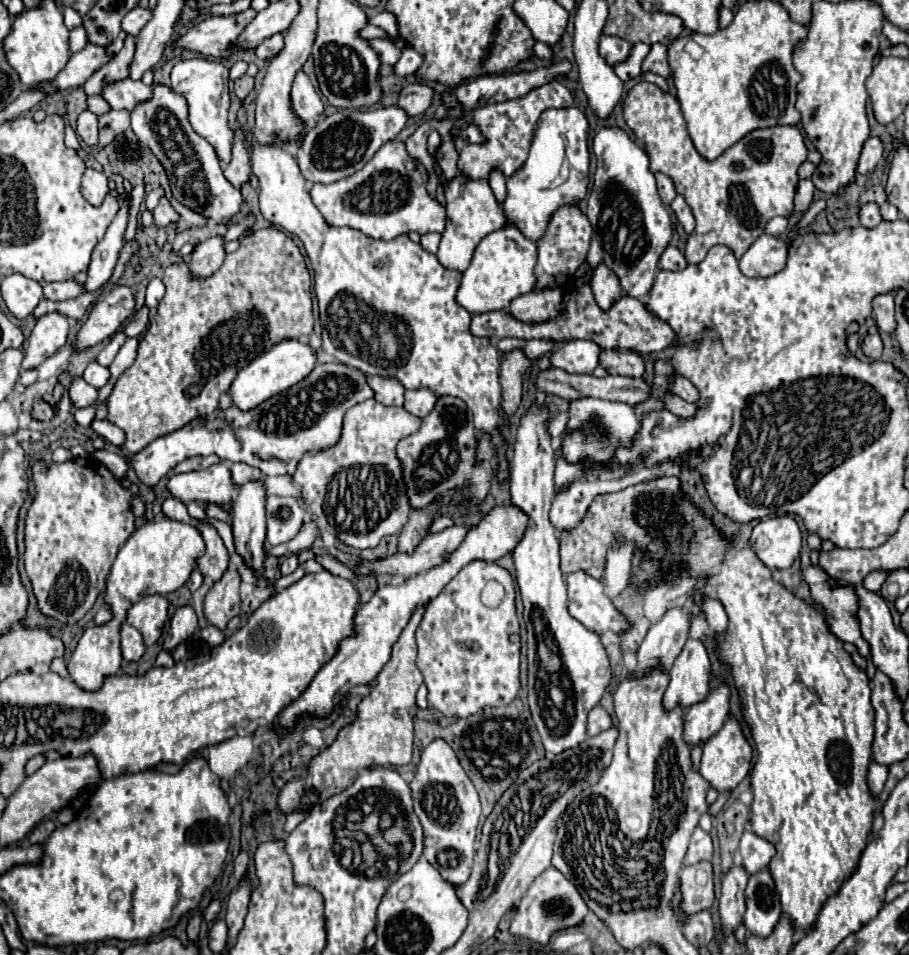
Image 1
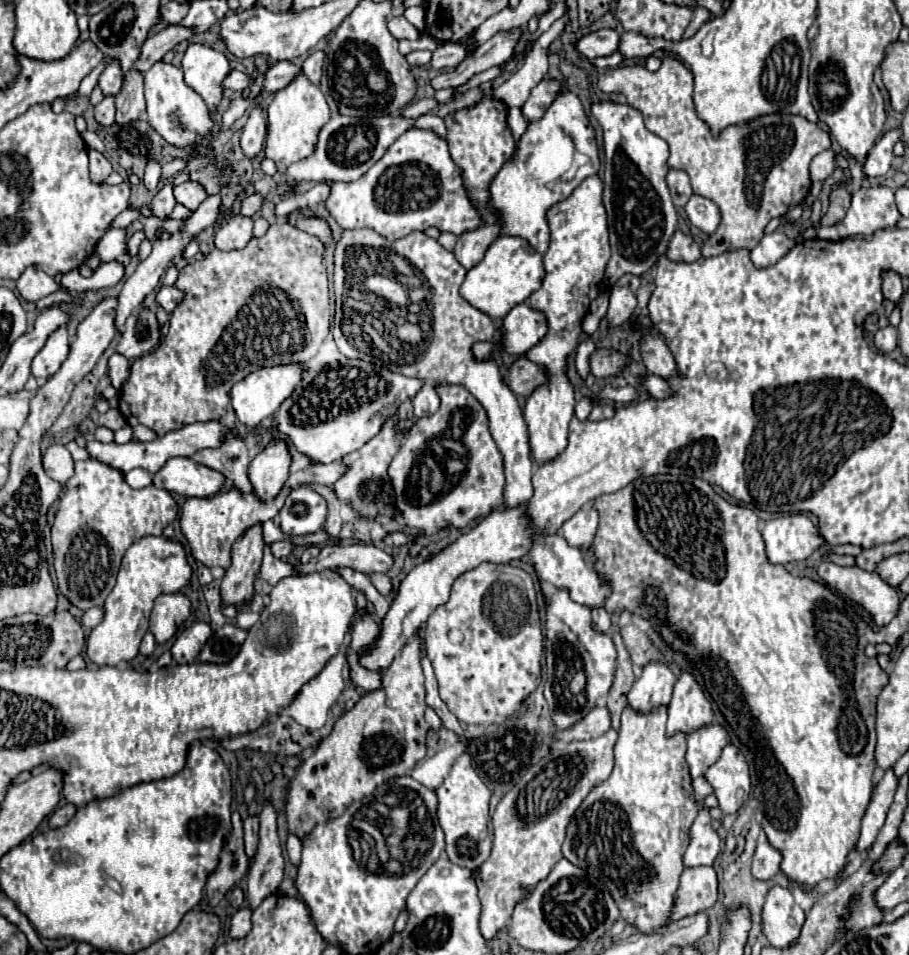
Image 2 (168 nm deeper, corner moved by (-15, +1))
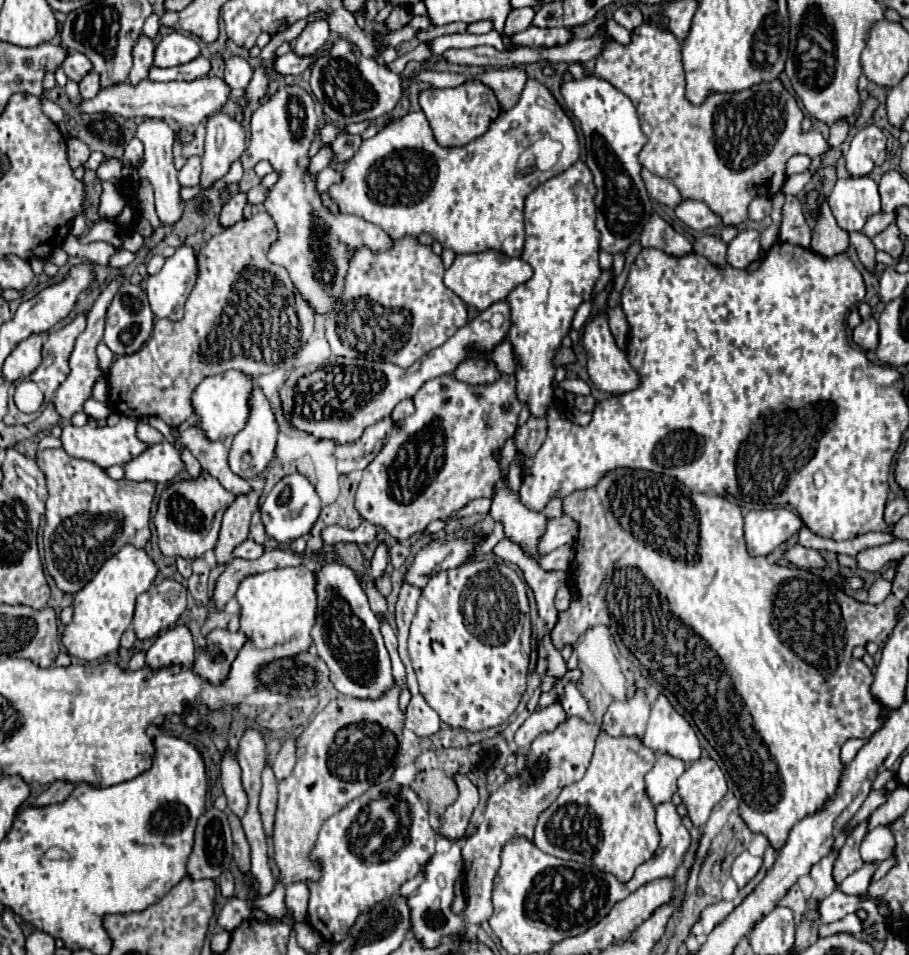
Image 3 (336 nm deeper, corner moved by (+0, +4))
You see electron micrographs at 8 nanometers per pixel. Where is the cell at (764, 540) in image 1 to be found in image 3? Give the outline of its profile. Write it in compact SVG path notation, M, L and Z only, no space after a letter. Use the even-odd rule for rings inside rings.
M786 509L748 511L744 517L744 539L750 555L768 555L782 545L792 533L800 531L802 519Z

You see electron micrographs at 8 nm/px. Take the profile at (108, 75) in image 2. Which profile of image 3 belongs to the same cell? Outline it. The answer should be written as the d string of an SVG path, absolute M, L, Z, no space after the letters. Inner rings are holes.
M68 51L66 59L62 61L60 67L64 69L68 79L80 81L80 75L84 75L84 71L88 71L88 67L92 67L92 63L86 55L80 55L80 51Z

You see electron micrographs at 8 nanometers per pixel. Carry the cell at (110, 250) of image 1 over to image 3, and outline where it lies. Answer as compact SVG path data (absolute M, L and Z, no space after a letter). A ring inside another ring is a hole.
M132 137L124 149L124 161L130 163L132 167L138 167L138 159L142 157L144 149L142 149L142 143L138 137Z

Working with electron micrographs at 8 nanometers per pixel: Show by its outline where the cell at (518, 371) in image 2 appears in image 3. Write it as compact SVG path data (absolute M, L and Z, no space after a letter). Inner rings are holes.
M468 357L454 369L454 377L470 385L484 385L484 383L494 383L500 377L500 371L492 361Z

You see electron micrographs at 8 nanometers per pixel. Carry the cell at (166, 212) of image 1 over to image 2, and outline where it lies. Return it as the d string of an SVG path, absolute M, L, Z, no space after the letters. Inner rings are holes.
M185 182L181 186L175 186L173 188L173 196L175 196L175 200L179 204L189 208L191 212L195 212L201 206L201 202L205 200L203 188L199 184L195 184L195 182Z

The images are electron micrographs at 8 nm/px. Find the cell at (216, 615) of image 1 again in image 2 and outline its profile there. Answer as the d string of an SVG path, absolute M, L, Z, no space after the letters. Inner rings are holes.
M261 524L247 530L233 546L233 562L221 582L221 600L225 606L249 604L253 600L253 582L261 568L263 546Z

